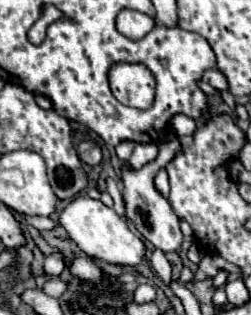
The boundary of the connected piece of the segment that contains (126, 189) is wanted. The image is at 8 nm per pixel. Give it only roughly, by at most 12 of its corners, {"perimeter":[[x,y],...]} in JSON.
{"perimeter":[[162,143],[156,161],[122,167],[126,217],[156,249],[178,251],[180,219],[154,177],[180,151]]}

